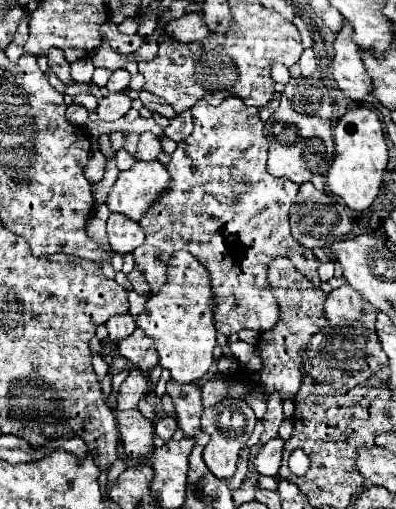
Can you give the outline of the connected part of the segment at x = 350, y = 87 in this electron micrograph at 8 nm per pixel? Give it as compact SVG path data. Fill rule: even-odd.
M348 22L336 34L334 40L334 60L332 60L332 76L338 82L338 88L352 100L362 100L372 90L370 76L362 64L360 50L354 44L352 28Z

